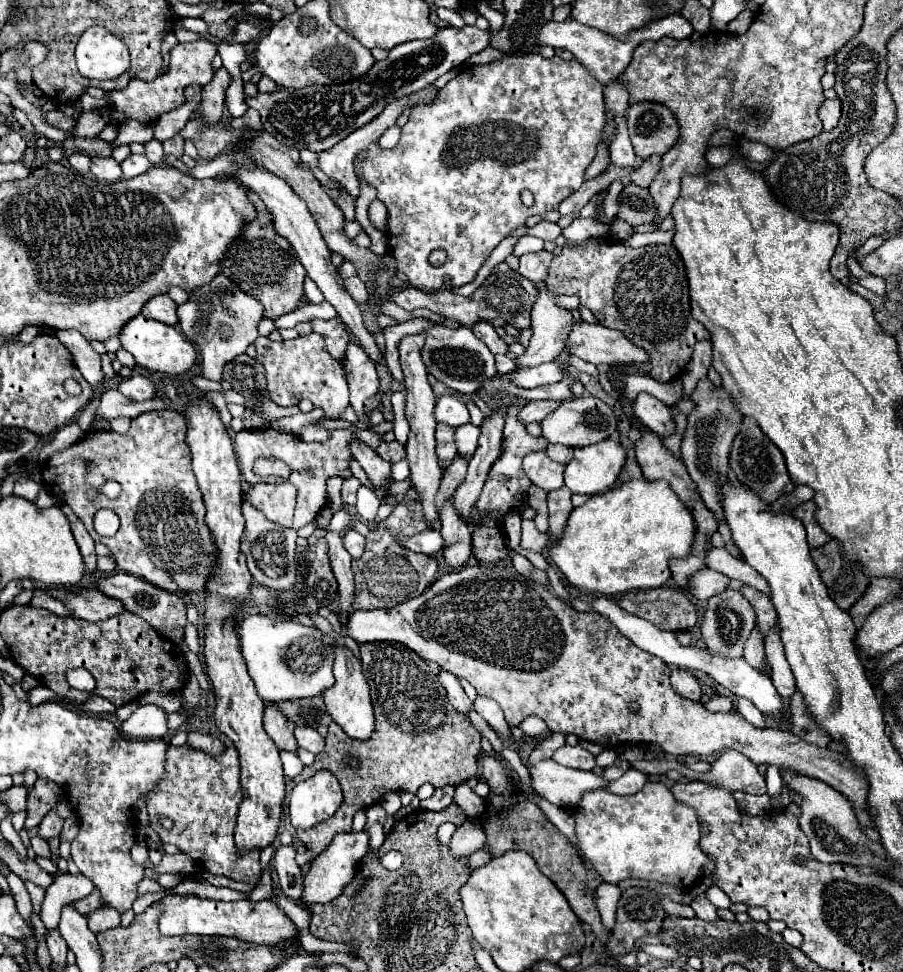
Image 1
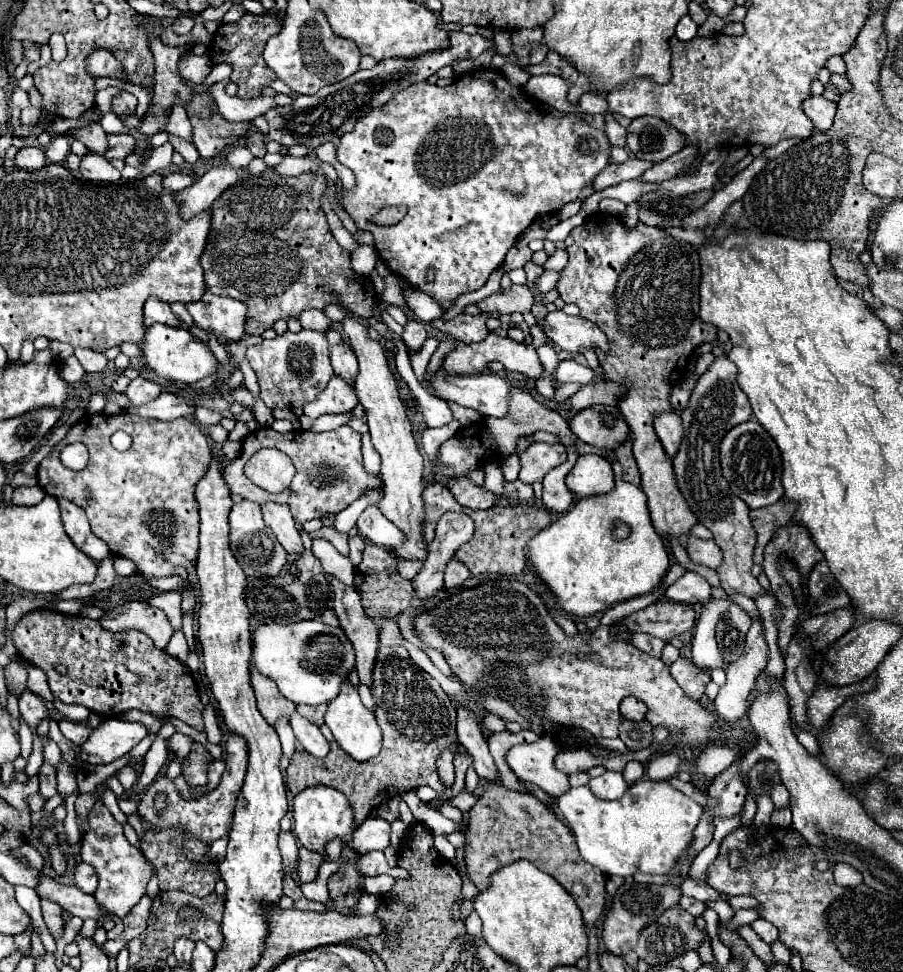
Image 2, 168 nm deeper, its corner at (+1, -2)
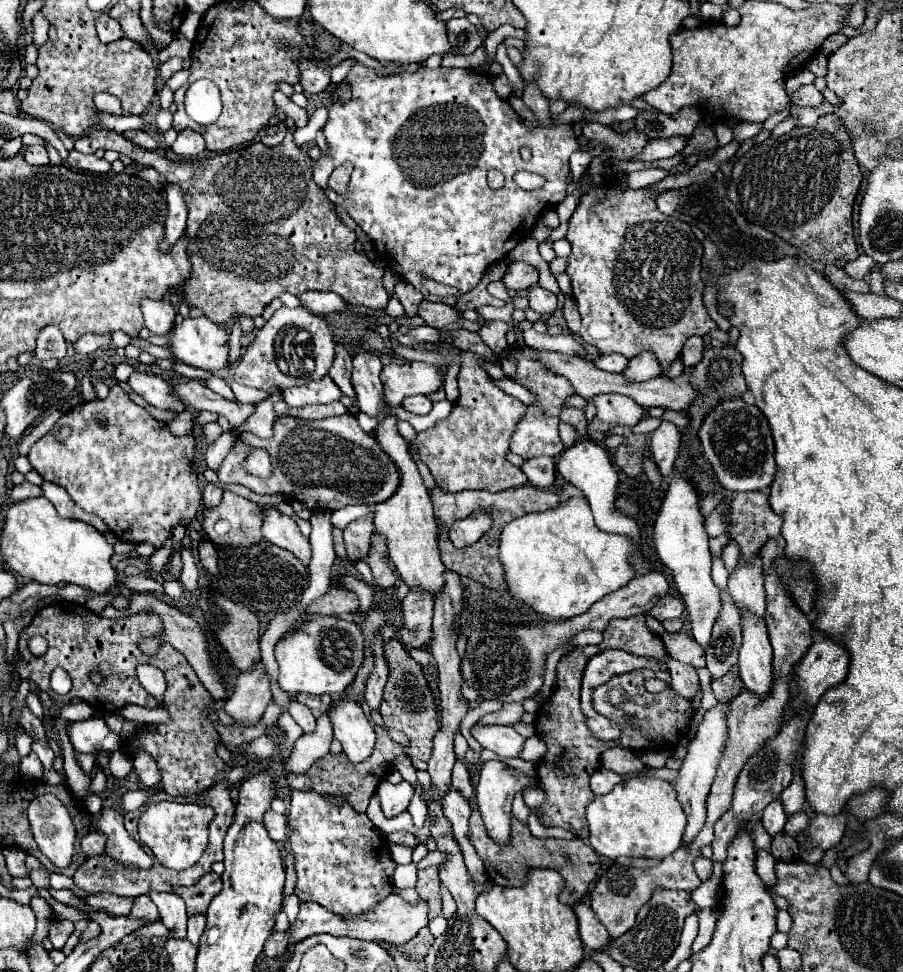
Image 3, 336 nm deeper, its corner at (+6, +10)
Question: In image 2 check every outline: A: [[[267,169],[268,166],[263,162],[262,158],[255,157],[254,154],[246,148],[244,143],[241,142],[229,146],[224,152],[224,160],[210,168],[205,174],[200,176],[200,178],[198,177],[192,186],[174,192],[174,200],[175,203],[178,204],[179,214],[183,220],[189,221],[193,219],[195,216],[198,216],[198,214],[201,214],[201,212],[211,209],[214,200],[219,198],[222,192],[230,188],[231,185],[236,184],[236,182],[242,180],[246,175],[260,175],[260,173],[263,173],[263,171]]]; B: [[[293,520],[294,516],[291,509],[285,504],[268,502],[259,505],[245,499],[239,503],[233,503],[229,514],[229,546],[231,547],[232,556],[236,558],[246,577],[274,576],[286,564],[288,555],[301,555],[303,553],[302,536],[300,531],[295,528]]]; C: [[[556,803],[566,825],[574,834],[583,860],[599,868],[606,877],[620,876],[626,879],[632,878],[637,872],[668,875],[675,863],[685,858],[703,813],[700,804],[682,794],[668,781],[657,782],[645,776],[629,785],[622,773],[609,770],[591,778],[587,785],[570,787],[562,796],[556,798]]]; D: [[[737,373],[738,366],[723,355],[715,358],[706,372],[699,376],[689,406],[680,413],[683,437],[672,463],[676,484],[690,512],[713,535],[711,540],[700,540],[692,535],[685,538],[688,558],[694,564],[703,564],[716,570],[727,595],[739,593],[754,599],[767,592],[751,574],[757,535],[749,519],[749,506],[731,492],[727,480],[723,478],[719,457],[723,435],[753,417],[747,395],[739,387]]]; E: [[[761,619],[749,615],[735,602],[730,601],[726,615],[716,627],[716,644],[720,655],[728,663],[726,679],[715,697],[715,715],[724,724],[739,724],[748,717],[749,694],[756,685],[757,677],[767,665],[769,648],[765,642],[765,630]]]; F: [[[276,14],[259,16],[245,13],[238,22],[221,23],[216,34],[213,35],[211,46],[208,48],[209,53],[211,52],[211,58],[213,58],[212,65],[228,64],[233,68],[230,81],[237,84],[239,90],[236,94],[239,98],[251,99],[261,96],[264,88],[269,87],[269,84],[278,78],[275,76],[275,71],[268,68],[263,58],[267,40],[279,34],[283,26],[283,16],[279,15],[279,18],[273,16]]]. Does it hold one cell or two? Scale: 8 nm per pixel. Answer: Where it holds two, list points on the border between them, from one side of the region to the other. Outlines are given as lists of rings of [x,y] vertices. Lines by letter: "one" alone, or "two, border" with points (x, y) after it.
A: two, border (255, 157), (241, 167), (232, 167), (224, 159)
B: two, border (261, 505), (260, 510), (264, 524), (272, 532), (274, 538), (287, 555)
C: two, border (585, 785), (598, 797), (610, 800), (620, 797), (630, 785)
D: two, border (711, 539), (717, 544), (722, 553), (722, 560), (716, 567), (717, 570)
E: two, border (751, 616), (750, 625), (744, 637), (743, 650), (728, 665)
F: one

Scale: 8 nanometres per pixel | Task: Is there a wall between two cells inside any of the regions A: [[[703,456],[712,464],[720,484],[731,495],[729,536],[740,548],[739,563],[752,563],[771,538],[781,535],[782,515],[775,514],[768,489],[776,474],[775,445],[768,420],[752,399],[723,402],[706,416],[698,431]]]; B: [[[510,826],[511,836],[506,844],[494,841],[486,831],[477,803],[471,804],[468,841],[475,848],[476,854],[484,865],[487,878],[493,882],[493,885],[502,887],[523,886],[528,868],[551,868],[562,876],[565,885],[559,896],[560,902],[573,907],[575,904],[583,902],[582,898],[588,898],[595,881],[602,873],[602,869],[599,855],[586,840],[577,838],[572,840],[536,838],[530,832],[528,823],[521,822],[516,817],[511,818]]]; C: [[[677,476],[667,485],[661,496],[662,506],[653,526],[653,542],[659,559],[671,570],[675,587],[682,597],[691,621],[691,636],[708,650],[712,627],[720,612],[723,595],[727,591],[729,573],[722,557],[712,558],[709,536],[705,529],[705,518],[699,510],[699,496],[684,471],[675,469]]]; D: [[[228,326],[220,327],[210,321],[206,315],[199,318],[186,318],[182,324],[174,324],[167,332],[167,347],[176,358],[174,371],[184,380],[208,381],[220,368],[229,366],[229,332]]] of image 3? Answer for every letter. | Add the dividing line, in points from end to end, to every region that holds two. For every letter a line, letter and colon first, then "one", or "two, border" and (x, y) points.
A: two, border (767, 492), (764, 490), (749, 490), (734, 491), (730, 494)
B: one
C: two, border (713, 559), (710, 567), (711, 580), (722, 595)
D: two, border (176, 361), (183, 361), (188, 365), (207, 369), (214, 373)

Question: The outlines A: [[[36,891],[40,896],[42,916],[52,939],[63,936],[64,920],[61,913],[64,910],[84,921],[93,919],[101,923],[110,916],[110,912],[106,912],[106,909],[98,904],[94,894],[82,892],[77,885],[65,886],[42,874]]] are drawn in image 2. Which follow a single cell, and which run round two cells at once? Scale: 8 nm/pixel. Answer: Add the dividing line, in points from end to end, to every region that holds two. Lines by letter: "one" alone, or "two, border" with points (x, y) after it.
A: two, border (40, 897), (46, 896), (63, 910)

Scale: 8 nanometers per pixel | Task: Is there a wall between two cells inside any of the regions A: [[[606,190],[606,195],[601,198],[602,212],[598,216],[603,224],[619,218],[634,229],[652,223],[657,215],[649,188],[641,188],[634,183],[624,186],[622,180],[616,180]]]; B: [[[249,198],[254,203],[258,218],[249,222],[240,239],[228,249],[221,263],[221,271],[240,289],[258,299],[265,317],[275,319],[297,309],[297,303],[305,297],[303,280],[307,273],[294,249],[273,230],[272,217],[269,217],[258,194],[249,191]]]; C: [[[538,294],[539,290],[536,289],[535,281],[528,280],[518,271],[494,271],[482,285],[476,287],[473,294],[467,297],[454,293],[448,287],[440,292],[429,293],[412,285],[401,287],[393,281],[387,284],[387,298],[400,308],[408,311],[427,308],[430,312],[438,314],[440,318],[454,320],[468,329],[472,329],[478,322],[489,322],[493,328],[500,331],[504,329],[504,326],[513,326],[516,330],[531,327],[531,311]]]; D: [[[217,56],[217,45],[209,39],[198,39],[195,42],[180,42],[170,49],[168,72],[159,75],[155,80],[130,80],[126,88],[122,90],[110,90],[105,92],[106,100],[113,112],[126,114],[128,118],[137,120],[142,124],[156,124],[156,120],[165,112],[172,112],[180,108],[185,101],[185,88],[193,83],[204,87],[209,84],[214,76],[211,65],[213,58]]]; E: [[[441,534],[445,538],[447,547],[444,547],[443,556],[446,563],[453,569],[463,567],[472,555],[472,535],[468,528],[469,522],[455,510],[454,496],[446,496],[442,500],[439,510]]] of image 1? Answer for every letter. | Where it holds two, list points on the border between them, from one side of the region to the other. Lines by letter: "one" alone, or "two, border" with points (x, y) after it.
A: two, border (623, 185), (617, 196), (619, 207), (616, 217)
B: one
C: one
D: one
E: one

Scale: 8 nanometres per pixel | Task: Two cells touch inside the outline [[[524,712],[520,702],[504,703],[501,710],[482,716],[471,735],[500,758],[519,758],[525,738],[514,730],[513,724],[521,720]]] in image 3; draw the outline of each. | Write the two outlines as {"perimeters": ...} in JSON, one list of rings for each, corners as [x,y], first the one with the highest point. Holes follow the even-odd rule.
{"perimeters":[[[[520,702],[504,703],[501,710],[482,716],[477,725],[507,725],[513,726],[521,720],[525,710]]],[[[474,725],[471,735],[483,748],[487,748],[500,758],[519,758],[524,736],[518,734],[513,726],[507,725]]]]}

